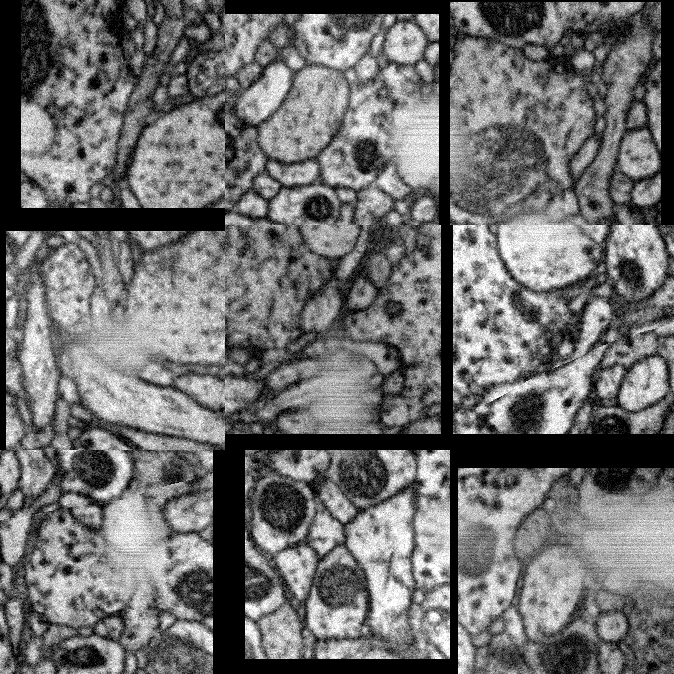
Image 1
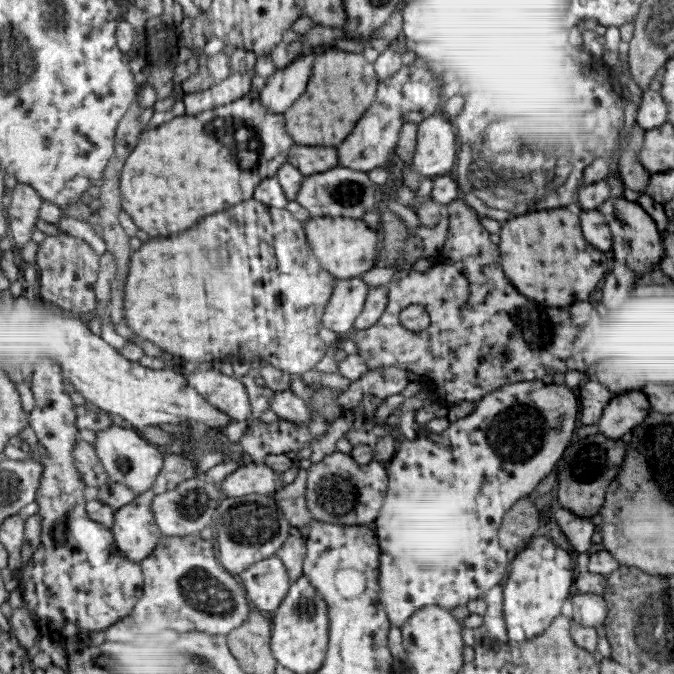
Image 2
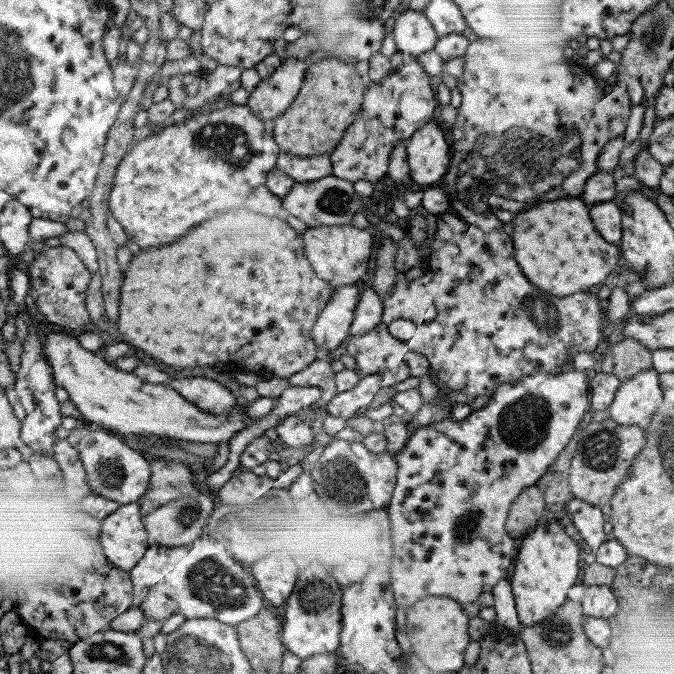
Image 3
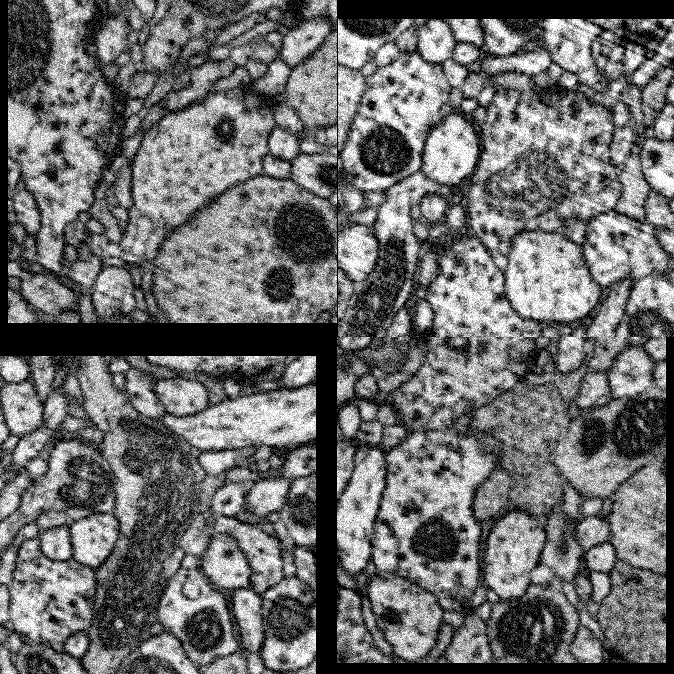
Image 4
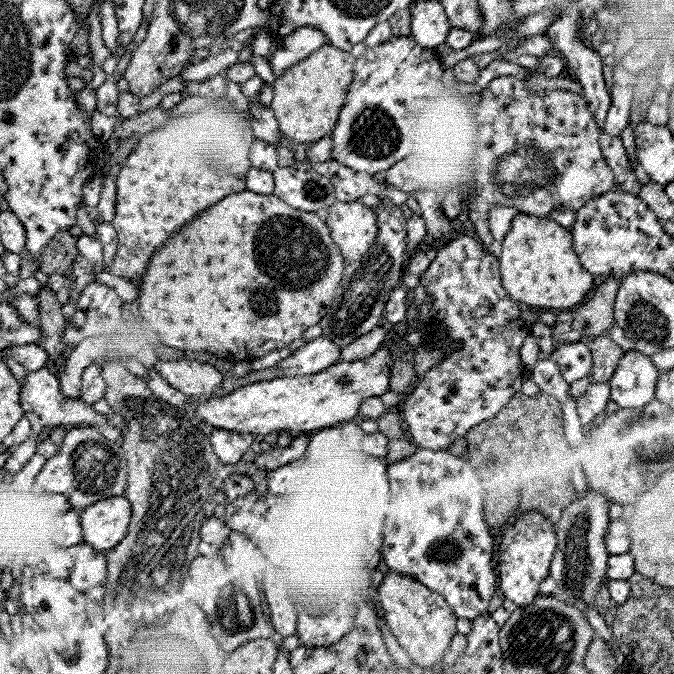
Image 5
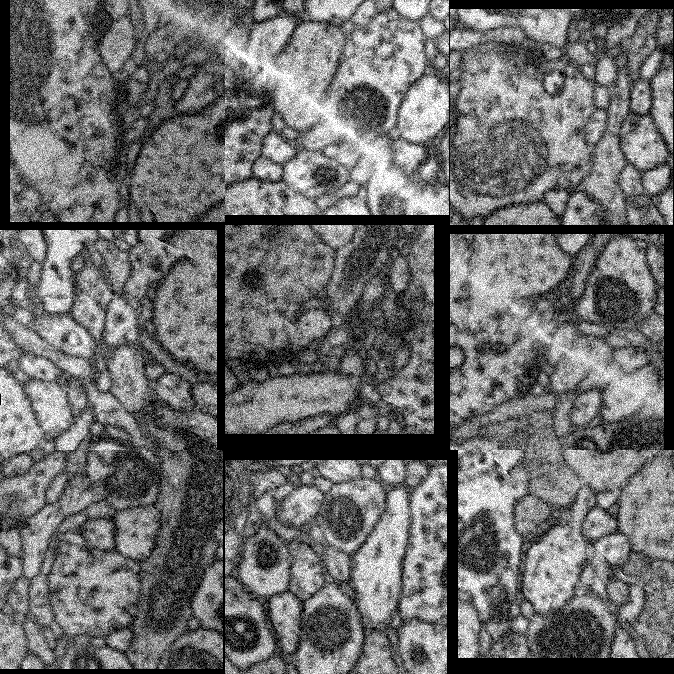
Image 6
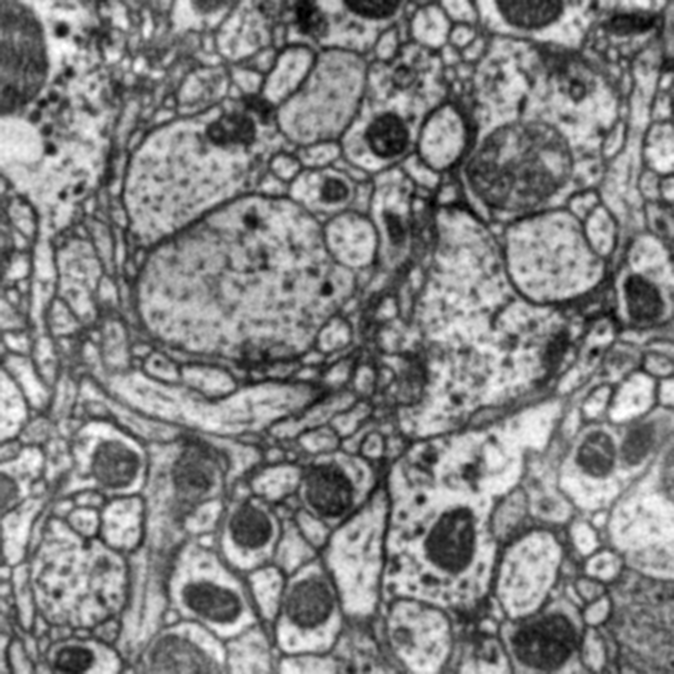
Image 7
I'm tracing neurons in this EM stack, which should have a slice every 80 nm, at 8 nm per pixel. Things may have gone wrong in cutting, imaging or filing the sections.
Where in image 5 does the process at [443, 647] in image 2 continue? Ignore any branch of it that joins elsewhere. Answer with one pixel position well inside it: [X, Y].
[422, 622]

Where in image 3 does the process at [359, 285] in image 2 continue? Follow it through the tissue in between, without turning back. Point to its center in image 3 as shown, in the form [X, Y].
[332, 330]

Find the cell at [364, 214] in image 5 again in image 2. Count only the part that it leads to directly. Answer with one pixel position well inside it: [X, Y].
[348, 247]

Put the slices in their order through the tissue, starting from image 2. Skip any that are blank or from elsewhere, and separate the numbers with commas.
2, 3, 1, 7, 6, 4, 5

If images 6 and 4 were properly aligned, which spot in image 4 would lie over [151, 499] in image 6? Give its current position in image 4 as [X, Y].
[111, 508]

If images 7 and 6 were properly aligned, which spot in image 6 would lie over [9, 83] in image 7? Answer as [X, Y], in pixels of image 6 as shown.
[16, 77]

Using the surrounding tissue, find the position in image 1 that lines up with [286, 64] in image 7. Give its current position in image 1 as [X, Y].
[265, 81]

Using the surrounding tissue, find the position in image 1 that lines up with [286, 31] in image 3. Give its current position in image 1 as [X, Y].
[275, 38]

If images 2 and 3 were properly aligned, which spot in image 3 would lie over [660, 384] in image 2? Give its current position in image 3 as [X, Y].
[670, 374]

